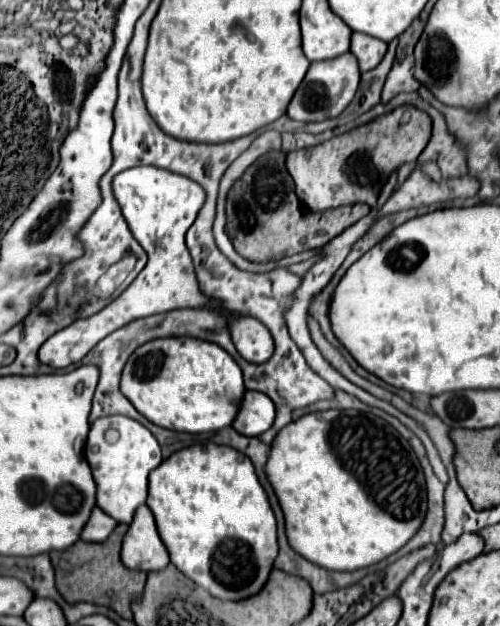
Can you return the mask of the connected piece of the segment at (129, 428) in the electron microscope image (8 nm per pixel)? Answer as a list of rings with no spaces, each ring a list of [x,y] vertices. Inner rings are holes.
[[[104,416],[90,424],[84,458],[88,460],[98,486],[96,506],[116,522],[130,524],[136,508],[146,502],[150,470],[162,462],[160,446],[152,432],[128,416]]]

